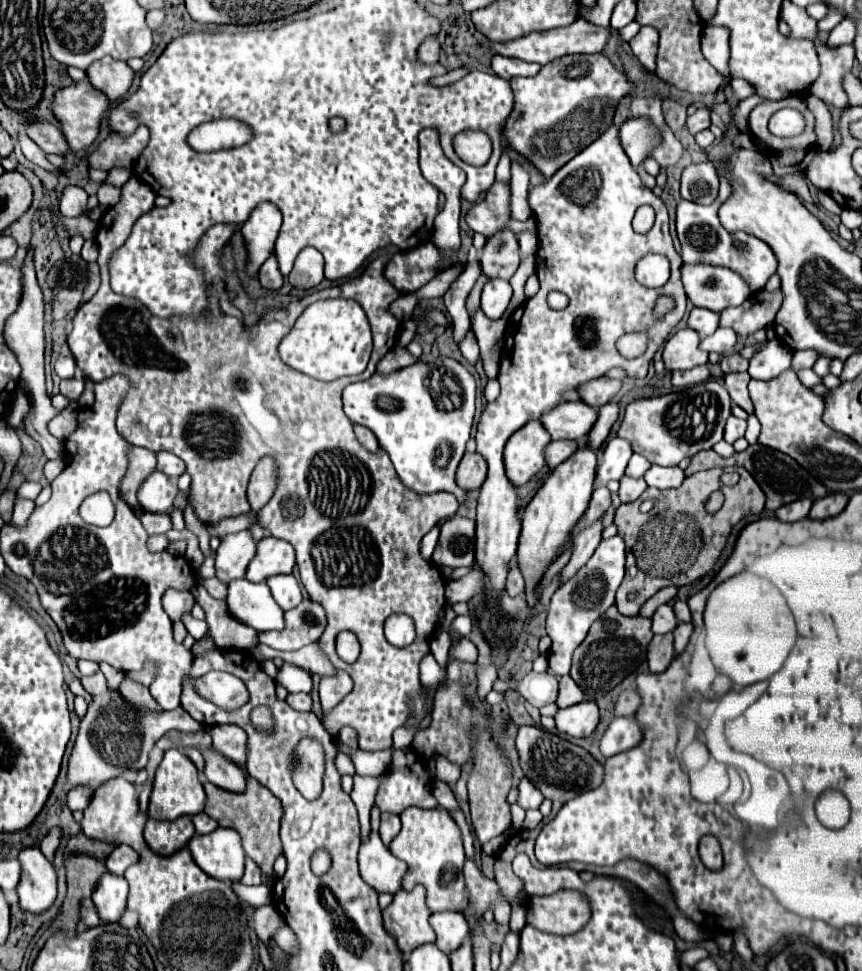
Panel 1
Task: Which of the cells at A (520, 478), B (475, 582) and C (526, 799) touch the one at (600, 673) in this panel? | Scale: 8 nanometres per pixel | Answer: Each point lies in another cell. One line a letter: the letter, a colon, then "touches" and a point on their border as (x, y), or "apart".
A: apart
B: apart
C: apart

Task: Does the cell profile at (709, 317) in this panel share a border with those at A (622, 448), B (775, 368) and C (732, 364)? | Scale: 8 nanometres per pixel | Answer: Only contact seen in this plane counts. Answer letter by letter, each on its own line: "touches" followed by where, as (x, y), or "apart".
A: apart
B: apart
C: apart

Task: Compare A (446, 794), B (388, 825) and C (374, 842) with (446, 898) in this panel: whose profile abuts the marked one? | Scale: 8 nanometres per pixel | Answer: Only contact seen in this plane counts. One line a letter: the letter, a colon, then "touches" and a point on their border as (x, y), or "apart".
A: touches (444, 808)
B: touches (398, 833)
C: touches (403, 861)

